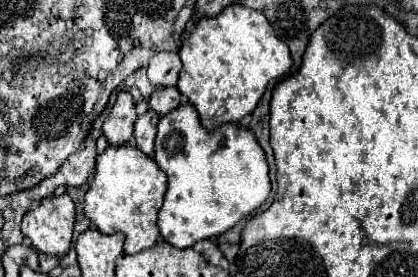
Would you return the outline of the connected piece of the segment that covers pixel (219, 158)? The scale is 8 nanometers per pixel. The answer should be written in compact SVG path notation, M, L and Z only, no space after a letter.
M185 103L177 107L173 113L167 113L161 117L157 125L153 159L169 177L165 201L163 201L163 207L159 209L159 231L163 239L177 249L187 249L201 239L211 239L225 233L237 221L245 219L255 209L259 209L271 191L267 159L255 135L249 129L241 127L239 123L225 123L221 129L207 133L201 127L199 113L197 109L193 109L191 103Z

